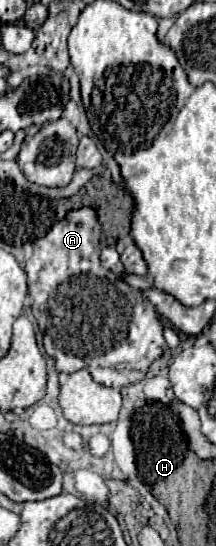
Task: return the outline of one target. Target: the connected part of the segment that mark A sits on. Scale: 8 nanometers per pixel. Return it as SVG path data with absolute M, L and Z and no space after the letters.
M79 208L79 210L71 210L67 212L67 216L63 220L59 220L43 238L35 240L33 242L33 256L31 260L27 262L25 266L25 272L29 276L29 296L33 298L33 308L39 308L39 312L45 312L47 316L47 322L45 322L45 332L43 332L43 344L45 344L45 352L55 360L55 368L57 372L67 372L67 374L73 374L77 370L89 370L91 376L103 384L103 386L129 386L129 384L135 384L135 382L141 382L149 370L149 366L161 358L161 354L165 352L167 344L163 340L163 326L161 322L157 320L157 312L153 308L153 304L149 304L149 300L145 300L143 292L141 290L135 290L131 288L123 278L115 276L111 270L103 268L101 266L101 224L97 220L97 212L93 208Z

